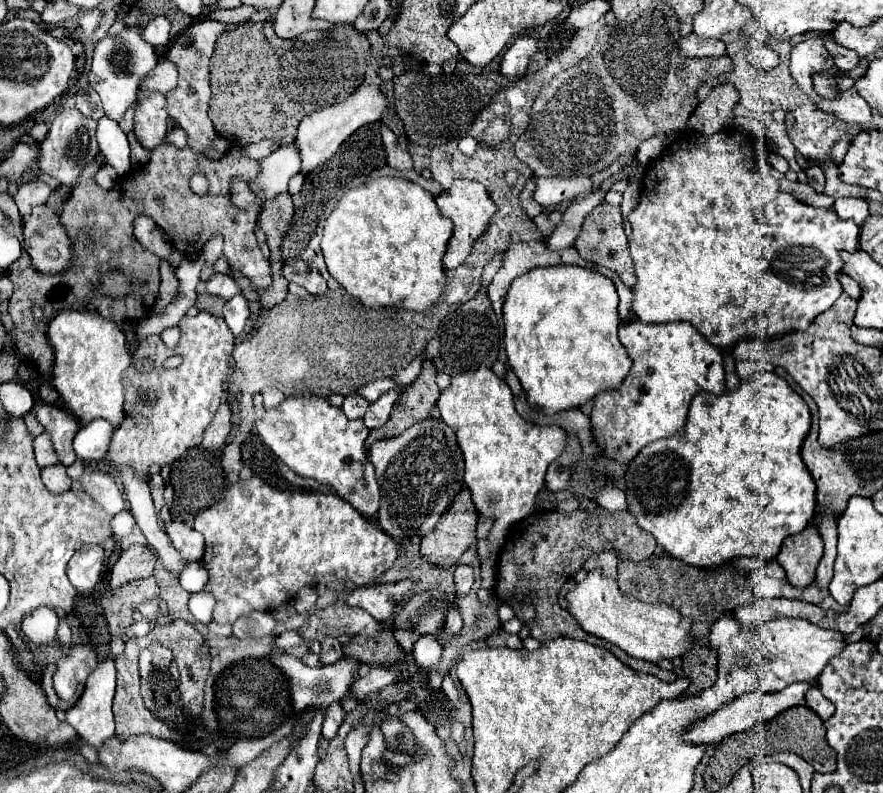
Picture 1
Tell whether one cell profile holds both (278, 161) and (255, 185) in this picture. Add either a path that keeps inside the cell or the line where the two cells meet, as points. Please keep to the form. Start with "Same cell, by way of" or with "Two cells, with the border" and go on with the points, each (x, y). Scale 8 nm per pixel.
Same cell, by way of (269, 175)

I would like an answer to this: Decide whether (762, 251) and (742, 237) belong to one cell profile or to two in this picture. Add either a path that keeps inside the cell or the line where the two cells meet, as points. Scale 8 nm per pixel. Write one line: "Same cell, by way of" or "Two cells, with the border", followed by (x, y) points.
Same cell, by way of (757, 240)

